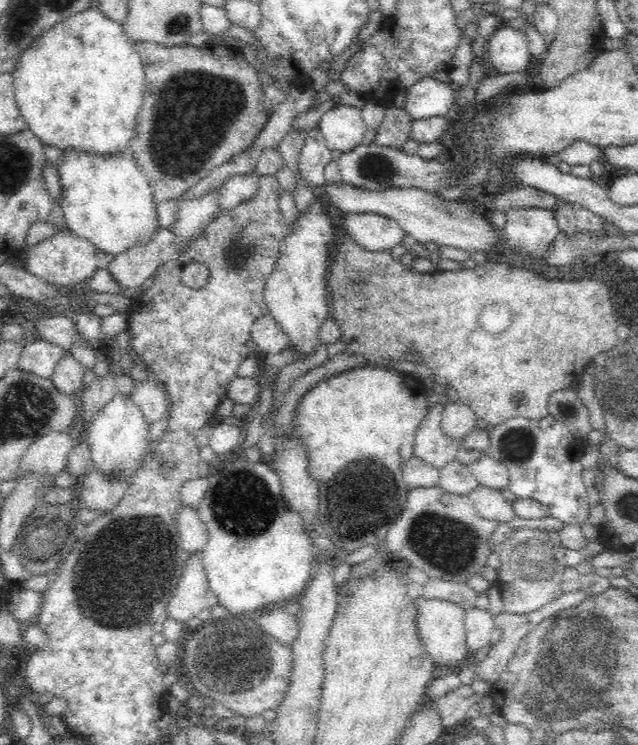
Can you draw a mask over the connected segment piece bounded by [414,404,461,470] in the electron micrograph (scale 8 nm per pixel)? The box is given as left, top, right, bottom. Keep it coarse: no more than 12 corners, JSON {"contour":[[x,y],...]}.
{"contour":[[442,407],[427,412],[414,454],[434,468],[456,461],[460,440],[444,434]]}

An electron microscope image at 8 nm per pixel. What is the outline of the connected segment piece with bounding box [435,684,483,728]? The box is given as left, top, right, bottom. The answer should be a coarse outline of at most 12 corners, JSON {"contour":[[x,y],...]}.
{"contour":[[463,684],[438,697],[443,725],[466,722],[483,696]]}

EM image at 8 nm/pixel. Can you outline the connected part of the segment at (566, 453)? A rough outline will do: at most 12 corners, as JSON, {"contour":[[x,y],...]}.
{"contour":[[548,414],[489,430],[516,499],[564,524],[591,505],[575,437]]}

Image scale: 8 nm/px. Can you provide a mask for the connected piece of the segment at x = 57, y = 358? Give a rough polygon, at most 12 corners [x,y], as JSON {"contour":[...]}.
{"contour":[[34,335],[17,367],[50,379],[65,348]]}

